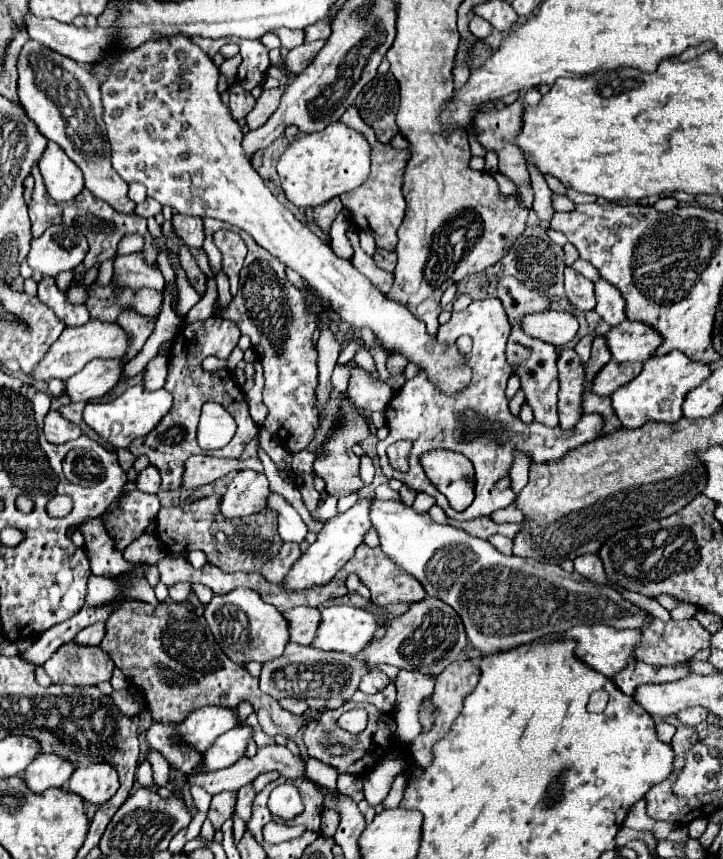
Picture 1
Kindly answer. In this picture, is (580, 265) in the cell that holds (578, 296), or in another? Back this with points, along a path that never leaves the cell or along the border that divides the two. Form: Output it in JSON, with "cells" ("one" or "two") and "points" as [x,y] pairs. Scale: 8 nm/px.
{"cells":"two","points":[[572,266],[575,270],[577,270],[577,272],[579,272],[579,274],[582,274],[583,276],[585,276],[585,278],[592,280],[594,283]]}

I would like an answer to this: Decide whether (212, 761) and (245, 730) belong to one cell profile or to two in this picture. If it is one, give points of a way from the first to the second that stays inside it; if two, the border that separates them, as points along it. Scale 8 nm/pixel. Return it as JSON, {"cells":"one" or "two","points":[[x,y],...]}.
{"cells":"one","points":[[228,758]]}

